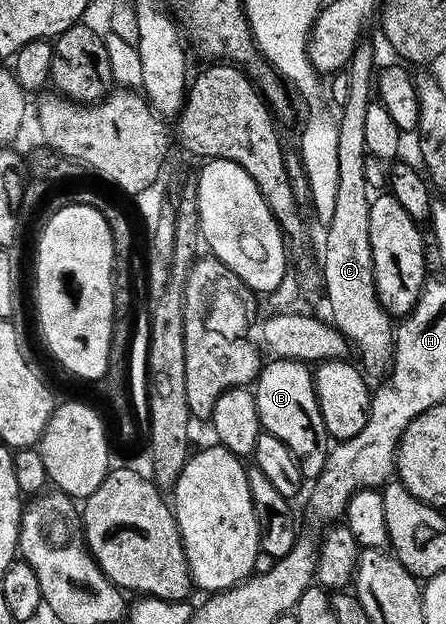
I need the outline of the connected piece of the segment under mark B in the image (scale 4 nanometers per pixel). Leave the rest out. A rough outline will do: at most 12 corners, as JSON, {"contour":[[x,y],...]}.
{"contour":[[273,359],[254,381],[260,427],[301,477],[324,468],[330,437],[313,369]]}

